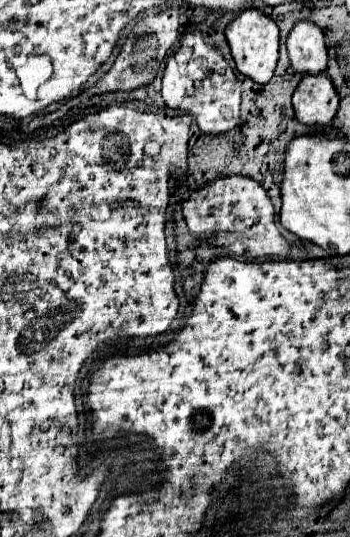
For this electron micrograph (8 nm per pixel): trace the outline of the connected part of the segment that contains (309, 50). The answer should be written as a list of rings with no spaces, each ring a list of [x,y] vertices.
[[[297,23],[287,37],[287,51],[291,67],[299,75],[319,75],[327,71],[327,47],[323,31],[309,23]]]

